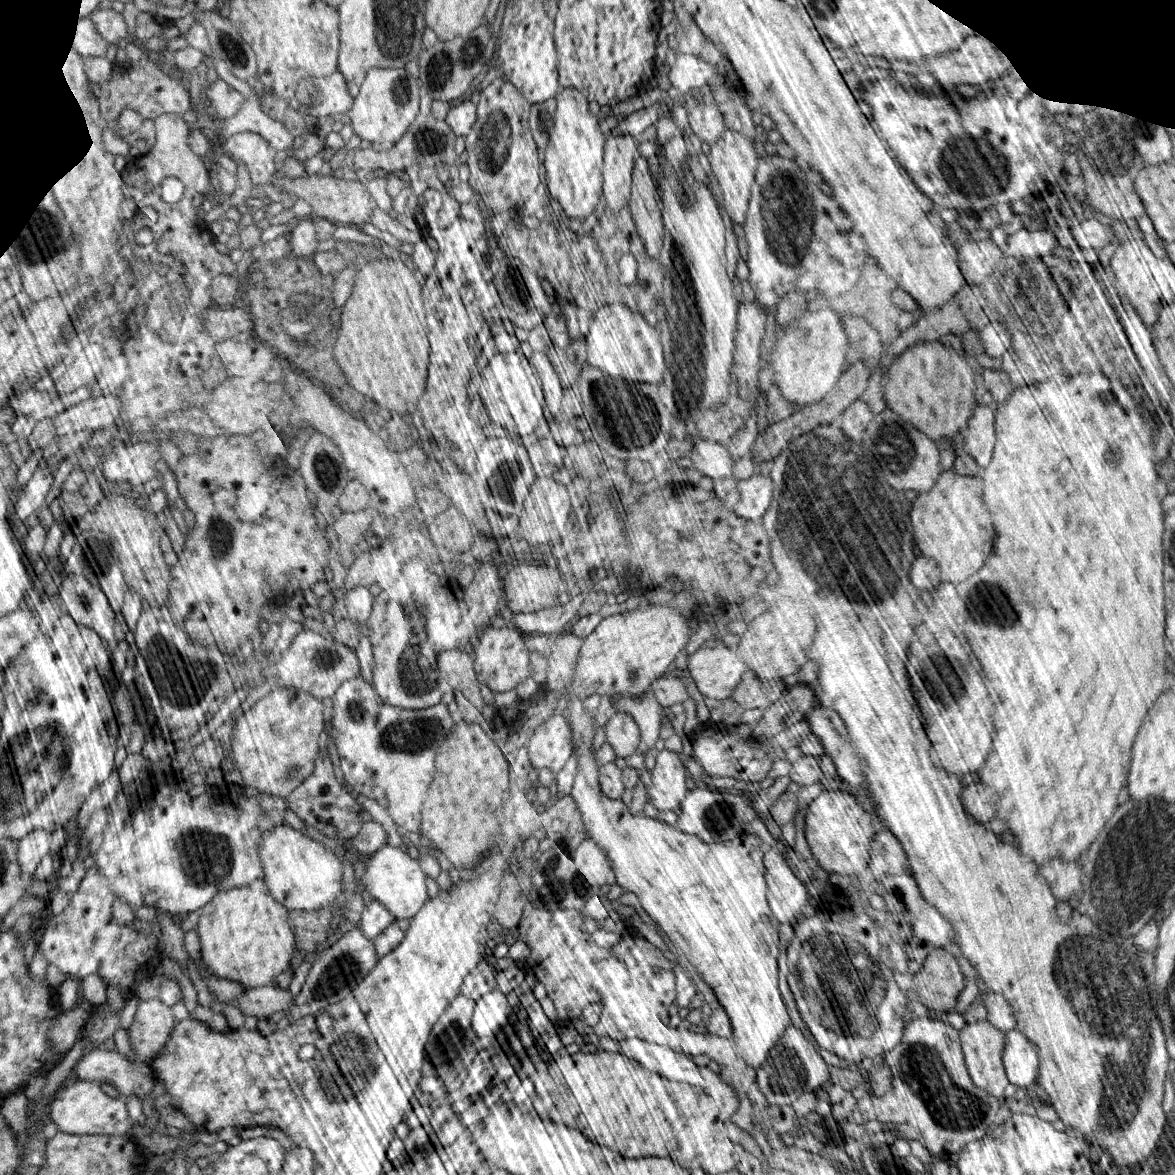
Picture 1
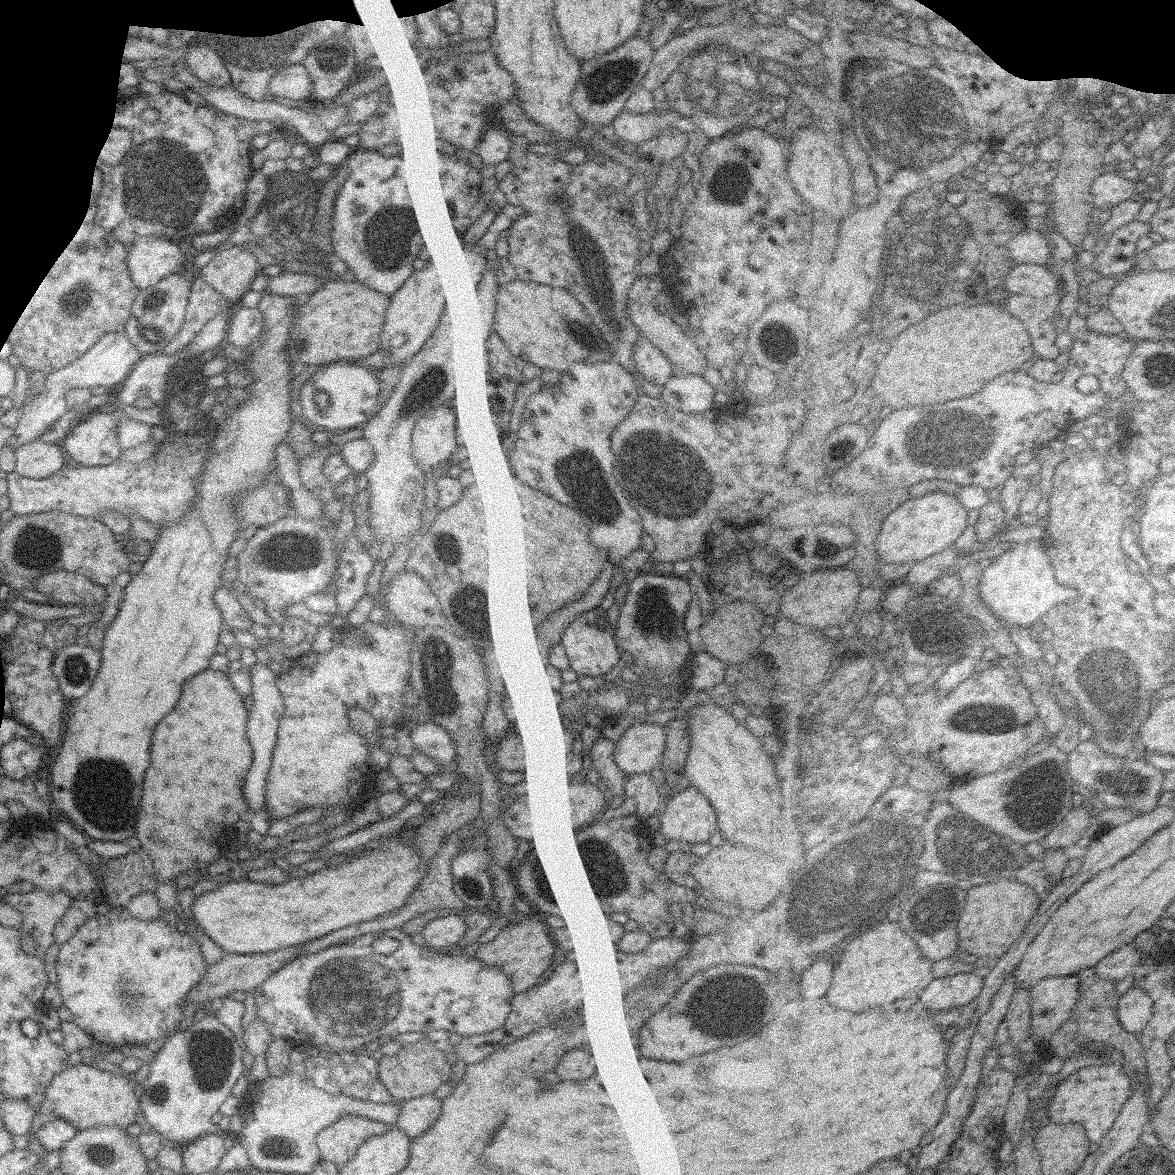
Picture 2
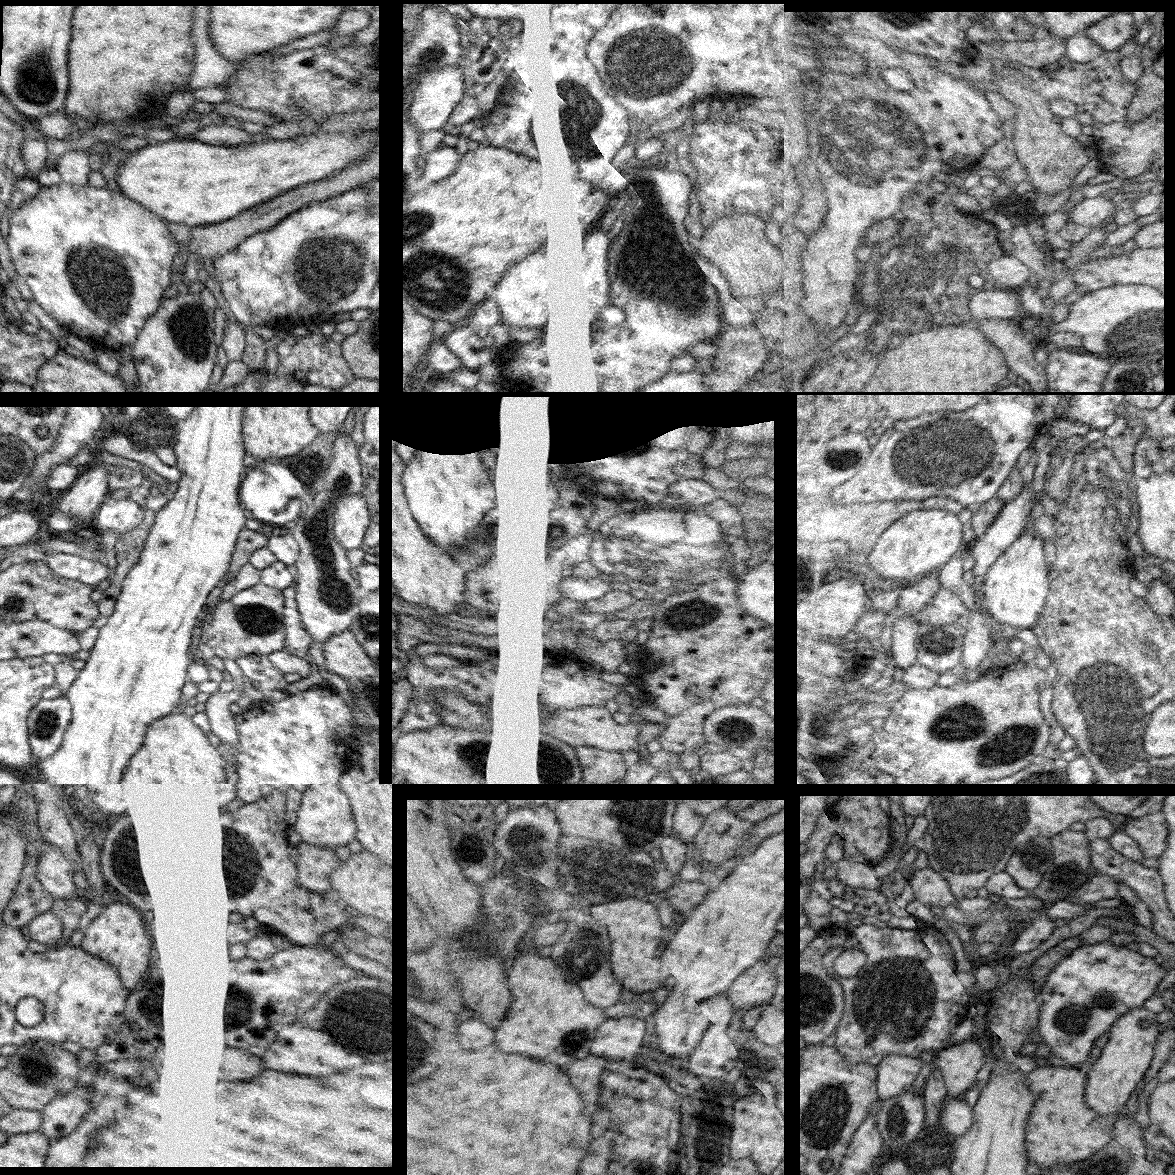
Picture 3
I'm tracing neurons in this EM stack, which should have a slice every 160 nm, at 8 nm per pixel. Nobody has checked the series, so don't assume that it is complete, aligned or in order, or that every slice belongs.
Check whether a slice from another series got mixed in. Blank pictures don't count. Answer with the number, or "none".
none

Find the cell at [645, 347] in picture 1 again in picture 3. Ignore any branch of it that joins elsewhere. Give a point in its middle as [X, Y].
[1017, 586]

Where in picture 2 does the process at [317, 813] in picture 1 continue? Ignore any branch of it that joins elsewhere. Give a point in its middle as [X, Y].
[506, 372]

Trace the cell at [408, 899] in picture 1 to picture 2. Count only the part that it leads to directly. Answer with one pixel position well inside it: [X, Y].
[433, 439]

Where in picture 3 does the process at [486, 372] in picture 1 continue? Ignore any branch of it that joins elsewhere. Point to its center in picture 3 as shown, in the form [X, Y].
[922, 541]

